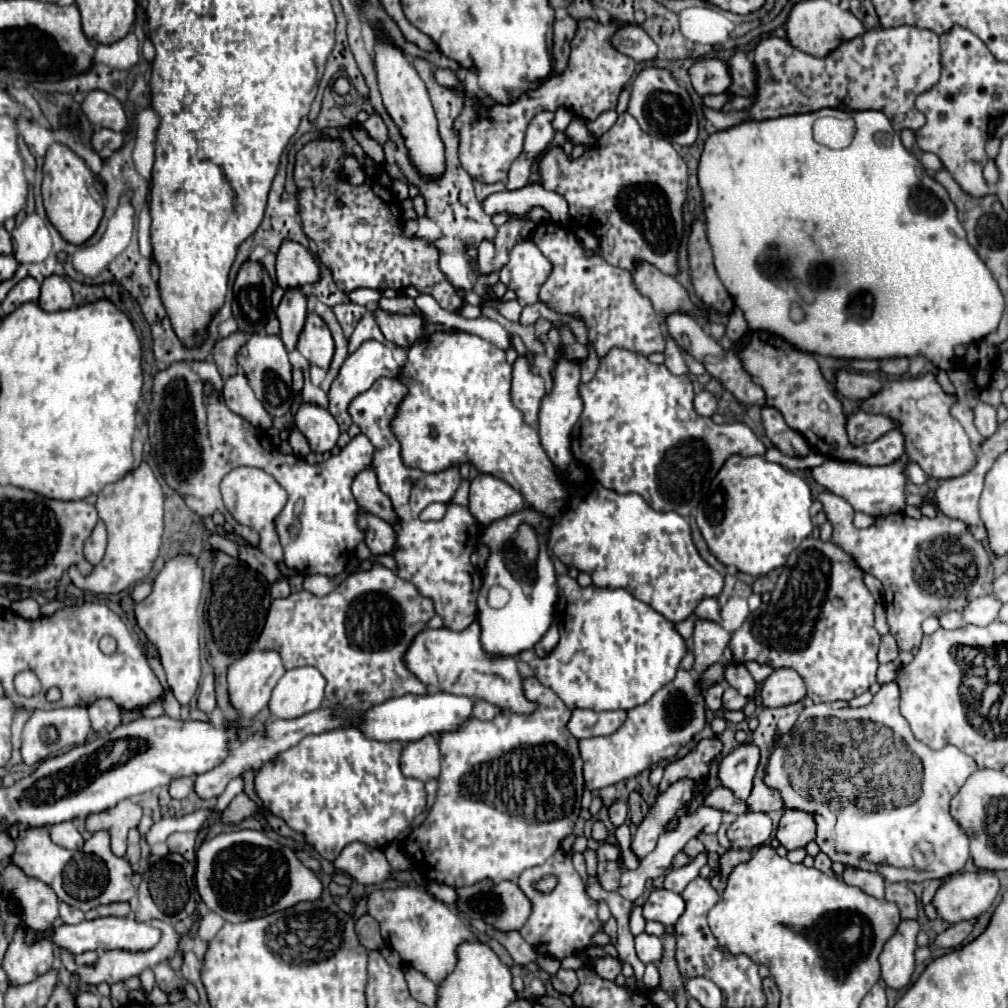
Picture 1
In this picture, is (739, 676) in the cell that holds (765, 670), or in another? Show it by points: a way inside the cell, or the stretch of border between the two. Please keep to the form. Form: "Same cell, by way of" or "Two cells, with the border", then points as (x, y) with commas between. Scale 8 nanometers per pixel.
Two cells, with the border (745, 663), (748, 672), (750, 672), (752, 678), (754, 678), (754, 680), (759, 685)

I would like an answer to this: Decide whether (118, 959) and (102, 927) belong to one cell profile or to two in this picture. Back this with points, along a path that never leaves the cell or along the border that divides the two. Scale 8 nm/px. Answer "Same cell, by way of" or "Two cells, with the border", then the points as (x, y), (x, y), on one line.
Two cells, with the border (100, 951), (126, 950), (126, 952), (148, 952), (148, 950), (159, 944), (162, 937), (162, 931), (152, 926), (150, 922)

